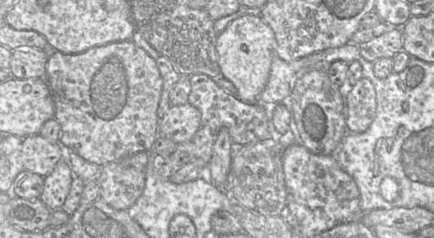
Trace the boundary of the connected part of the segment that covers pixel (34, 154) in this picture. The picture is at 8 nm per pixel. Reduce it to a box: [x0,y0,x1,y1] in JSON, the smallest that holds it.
[22,134,64,177]

